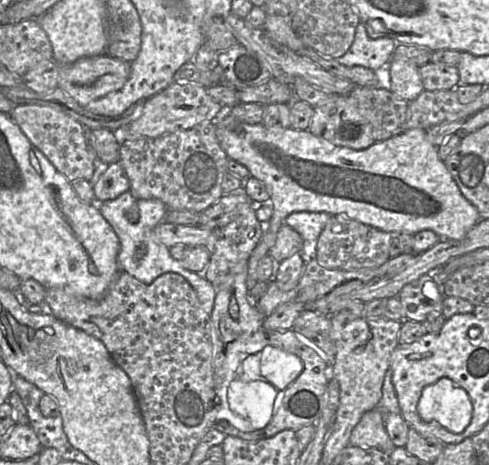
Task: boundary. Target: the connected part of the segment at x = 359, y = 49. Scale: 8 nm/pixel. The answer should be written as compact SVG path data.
M359 22L352 45L336 60L344 66L363 66L379 74L386 69L396 46L390 37L370 38L364 24Z

